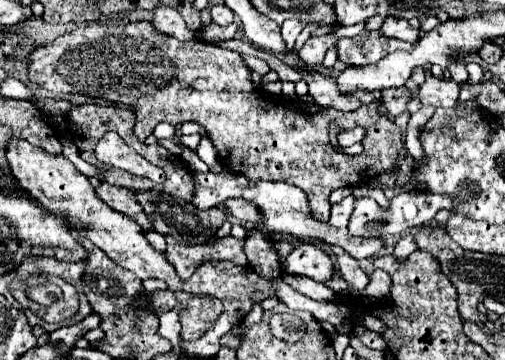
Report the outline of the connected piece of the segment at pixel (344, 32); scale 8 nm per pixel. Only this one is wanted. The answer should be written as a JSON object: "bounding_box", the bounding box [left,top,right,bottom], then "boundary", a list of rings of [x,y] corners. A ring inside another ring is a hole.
{"bounding_box":[298,22,365,66],"boundary":[[[359,22],[352,26],[340,26],[336,30],[332,30],[330,34],[322,34],[322,36],[312,36],[306,40],[306,44],[302,46],[302,50],[298,52],[300,60],[306,66],[318,66],[324,60],[324,54],[330,46],[335,46],[338,40],[353,37],[364,30],[365,22]]]}

